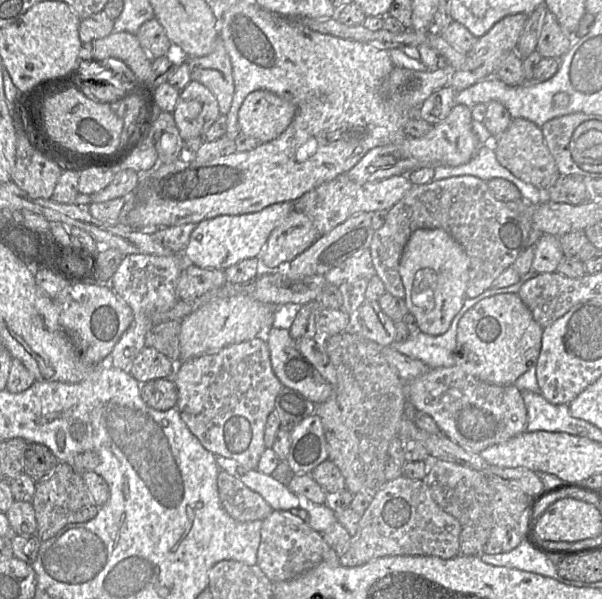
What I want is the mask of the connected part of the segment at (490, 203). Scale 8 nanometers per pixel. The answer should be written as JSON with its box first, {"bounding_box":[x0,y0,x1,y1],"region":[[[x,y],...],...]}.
{"bounding_box":[369,175,535,299],"region":[[[470,175],[432,180],[427,184],[413,186],[402,199],[388,210],[384,225],[373,234],[369,251],[375,273],[383,282],[386,292],[399,299],[405,299],[399,264],[406,244],[416,230],[443,229],[464,248],[469,257],[470,278],[466,296],[468,299],[475,298],[491,289],[495,279],[510,268],[527,247],[527,241],[533,229],[534,208],[535,205],[522,197],[510,202],[498,200],[484,180]]]}

